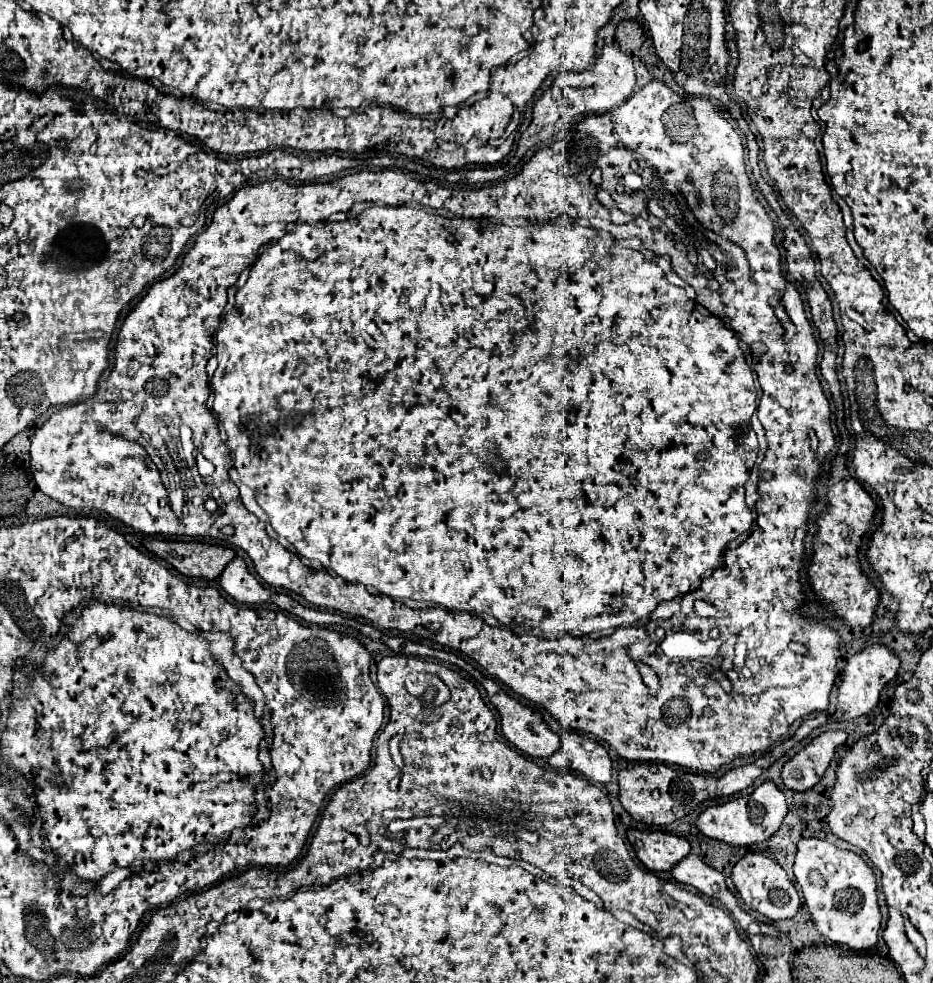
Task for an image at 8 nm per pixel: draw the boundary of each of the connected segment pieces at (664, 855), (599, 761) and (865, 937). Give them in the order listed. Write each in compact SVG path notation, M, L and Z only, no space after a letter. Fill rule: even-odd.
M629 829L627 839L649 871L671 871L679 859L687 857L691 851L691 845L685 837L677 837L665 831Z
M565 731L561 735L561 745L547 763L558 771L577 771L595 783L607 783L611 779L611 757L607 749L575 731Z
M801 839L797 843L793 873L797 883L803 889L803 897L805 897L805 905L809 907L811 921L823 937L853 951L869 951L877 945L877 933L881 927L881 911L877 905L877 893L875 893L877 885L875 885L873 871L859 855L851 851L841 851L823 839Z

